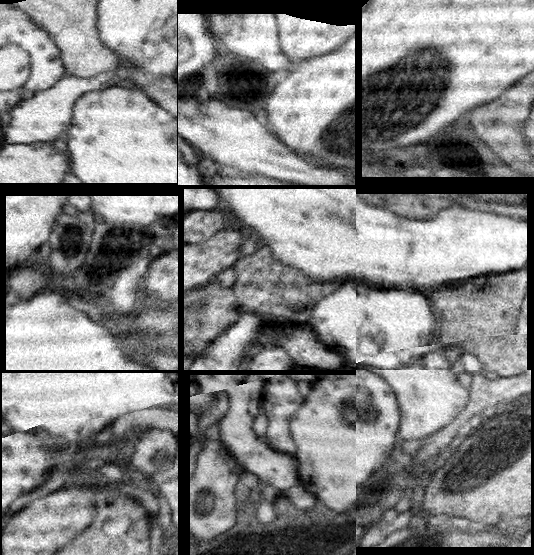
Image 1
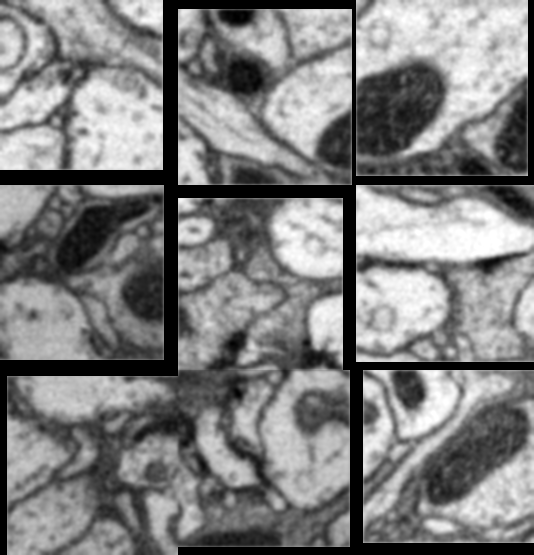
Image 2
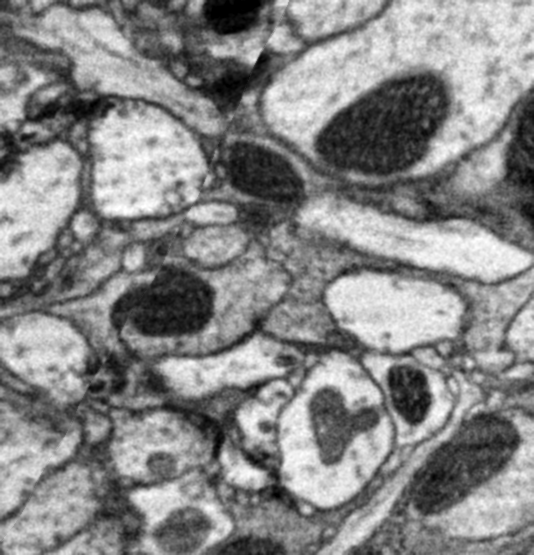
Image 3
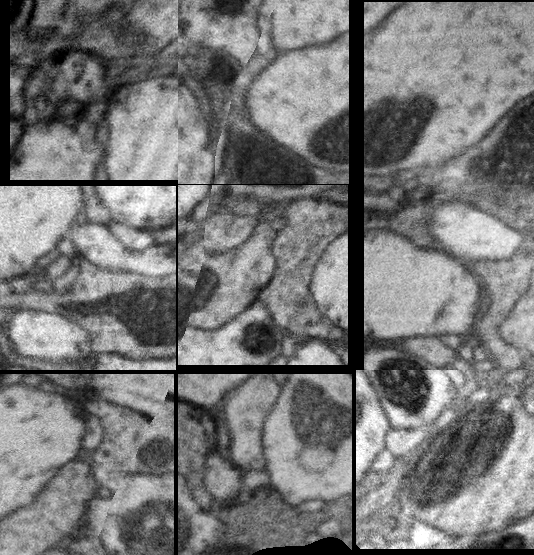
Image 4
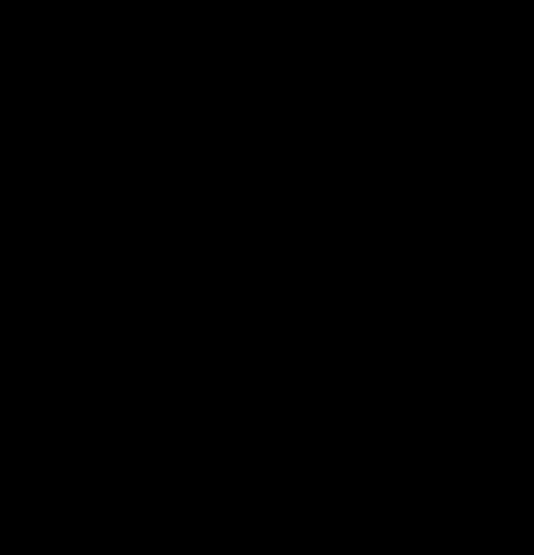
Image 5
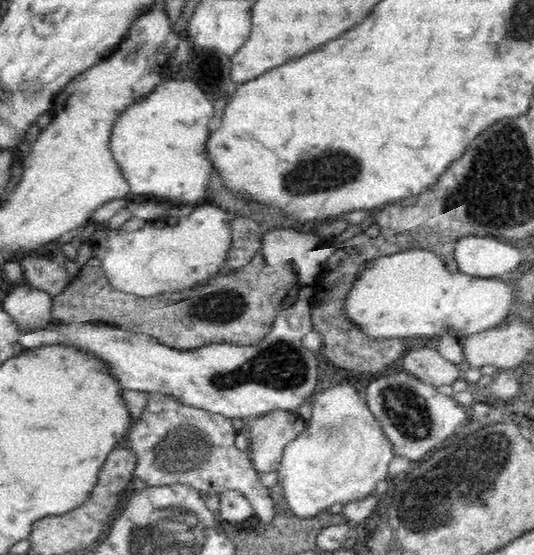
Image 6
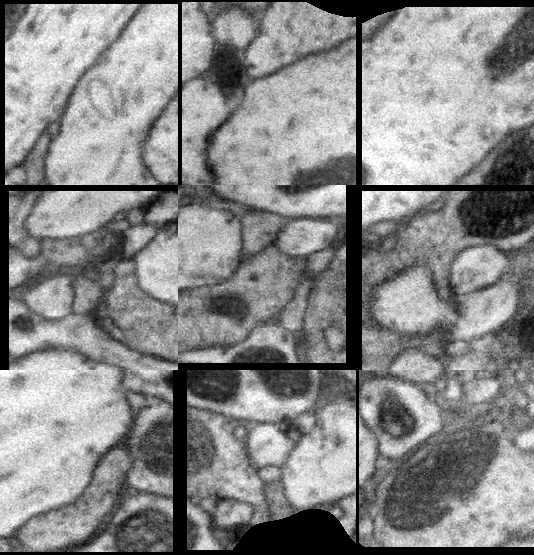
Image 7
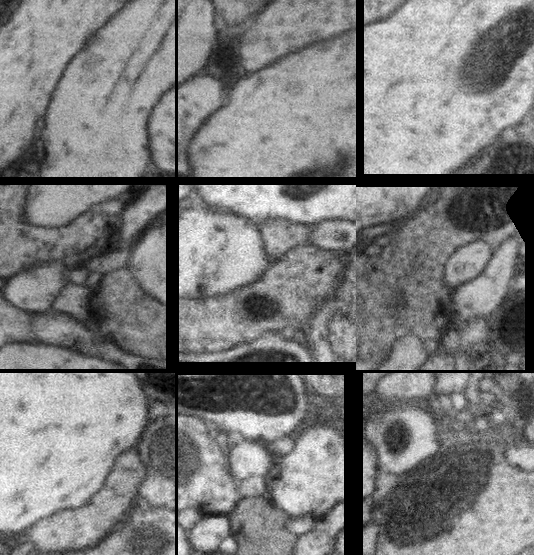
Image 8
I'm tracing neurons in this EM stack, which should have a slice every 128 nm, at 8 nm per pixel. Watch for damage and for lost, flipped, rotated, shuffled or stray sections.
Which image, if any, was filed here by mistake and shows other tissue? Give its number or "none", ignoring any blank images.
none

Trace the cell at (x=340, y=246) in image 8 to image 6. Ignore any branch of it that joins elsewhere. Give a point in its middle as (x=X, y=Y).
(x=286, y=250)

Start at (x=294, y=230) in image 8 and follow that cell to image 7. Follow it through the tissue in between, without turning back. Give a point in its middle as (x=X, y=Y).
(x=260, y=230)

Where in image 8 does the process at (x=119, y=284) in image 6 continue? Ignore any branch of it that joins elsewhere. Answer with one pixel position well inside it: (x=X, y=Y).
(x=198, y=252)

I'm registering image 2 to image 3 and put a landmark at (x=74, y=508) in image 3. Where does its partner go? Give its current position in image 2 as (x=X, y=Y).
(x=78, y=517)

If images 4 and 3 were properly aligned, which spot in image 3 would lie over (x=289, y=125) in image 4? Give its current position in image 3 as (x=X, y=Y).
(x=288, y=133)

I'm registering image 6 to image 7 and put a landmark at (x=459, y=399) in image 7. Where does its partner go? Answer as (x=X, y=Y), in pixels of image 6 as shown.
(x=469, y=405)

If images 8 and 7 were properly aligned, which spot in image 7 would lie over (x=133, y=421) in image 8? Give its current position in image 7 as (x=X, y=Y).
(x=131, y=416)

